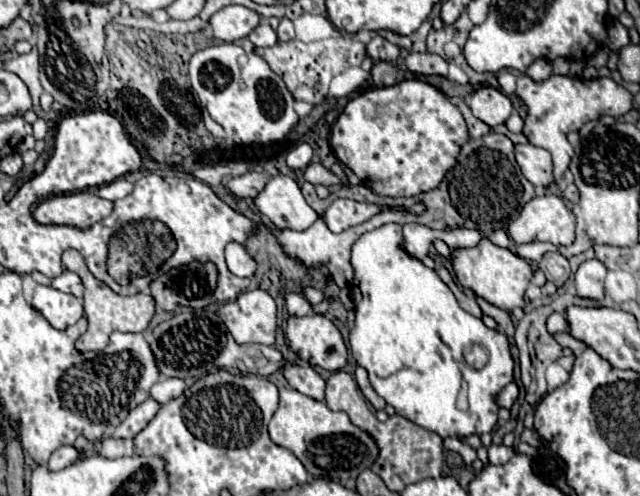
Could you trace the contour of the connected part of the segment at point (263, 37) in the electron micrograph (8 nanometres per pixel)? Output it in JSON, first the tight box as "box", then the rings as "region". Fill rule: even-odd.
{"box":[248,22,276,48],"region":[[[262,22],[258,28],[254,28],[248,38],[256,48],[258,46],[274,46],[276,44],[276,32],[270,28],[268,22]]]}

